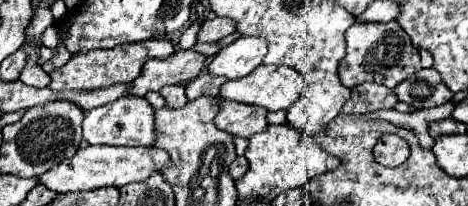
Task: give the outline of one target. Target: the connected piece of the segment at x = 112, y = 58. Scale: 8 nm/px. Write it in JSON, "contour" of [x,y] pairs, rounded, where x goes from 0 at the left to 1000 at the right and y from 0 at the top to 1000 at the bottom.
{"contour":[[[318,189],[297,199],[293,218],[259,218],[250,238],[199,238],[190,257],[156,267],[135,325],[109,354],[105,422],[113,442],[207,442],[229,432],[233,413],[280,403],[306,335],[314,286],[353,286],[370,257],[370,218],[357,189]]]}

